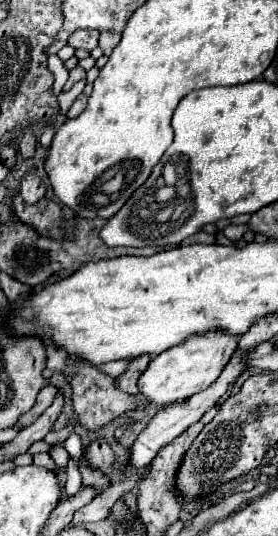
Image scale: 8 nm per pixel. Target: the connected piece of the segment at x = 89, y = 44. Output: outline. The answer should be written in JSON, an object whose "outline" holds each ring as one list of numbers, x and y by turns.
{"outline":[[80,29,80,31,74,31,68,39,68,45,72,45,74,49,86,49,86,51,92,51,96,45,98,45,98,31,92,31,92,29]]}

